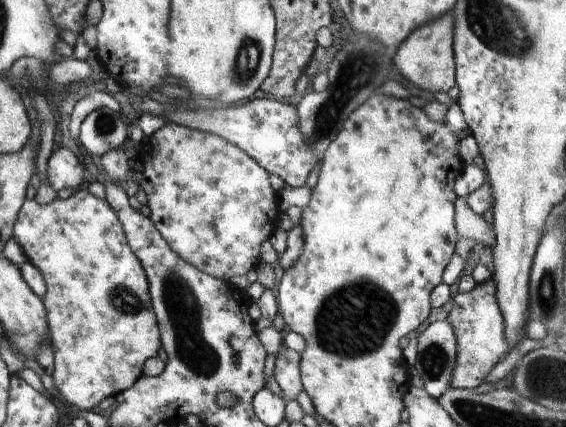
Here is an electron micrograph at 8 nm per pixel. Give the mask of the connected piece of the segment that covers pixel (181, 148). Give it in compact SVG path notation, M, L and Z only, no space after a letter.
M166 123L160 129L156 130L156 132L146 137L140 149L138 158L143 163L143 171L139 188L144 190L148 197L147 205L151 212L149 216L150 220L152 220L158 232L160 232L162 238L166 240L166 244L168 244L183 261L219 279L227 280L233 276L244 276L244 274L250 272L252 268L257 268L261 263L260 246L262 246L264 240L270 238L270 234L275 232L279 222L279 213L281 212L276 191L270 186L269 172L266 172L255 160L252 160L244 150L240 150L238 146L226 142L224 138L176 123Z

